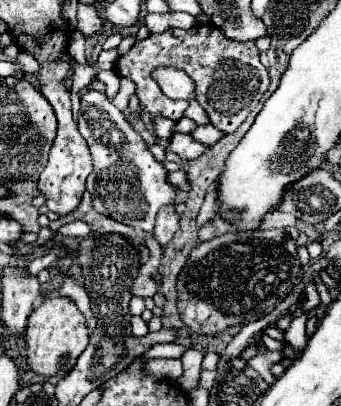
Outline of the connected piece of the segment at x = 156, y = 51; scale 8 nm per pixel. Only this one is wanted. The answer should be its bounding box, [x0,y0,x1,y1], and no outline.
[115,23,269,133]

